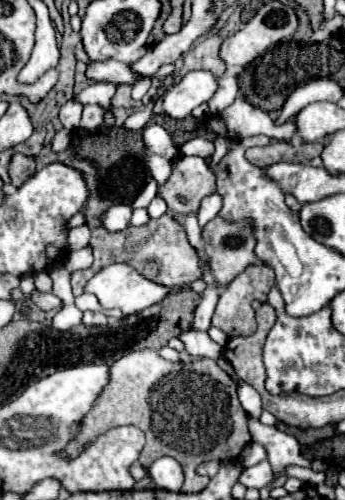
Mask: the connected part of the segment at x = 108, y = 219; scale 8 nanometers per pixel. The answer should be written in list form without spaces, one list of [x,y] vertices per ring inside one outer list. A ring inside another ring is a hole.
[[[113,205],[103,217],[103,227],[107,227],[109,231],[127,229],[131,213],[133,213],[133,209],[129,205]]]

